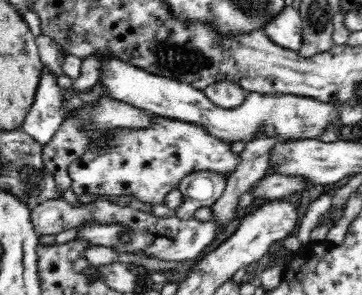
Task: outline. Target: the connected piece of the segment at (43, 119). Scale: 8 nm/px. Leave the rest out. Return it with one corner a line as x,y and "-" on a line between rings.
51,71
42,73
37,95
25,116
21,130
31,135
42,147
58,133
64,121
61,106
64,103
62,89
57,84
57,75

